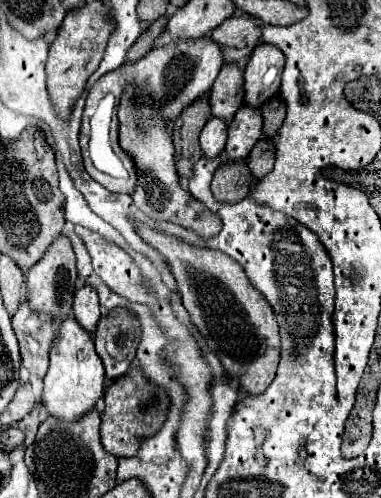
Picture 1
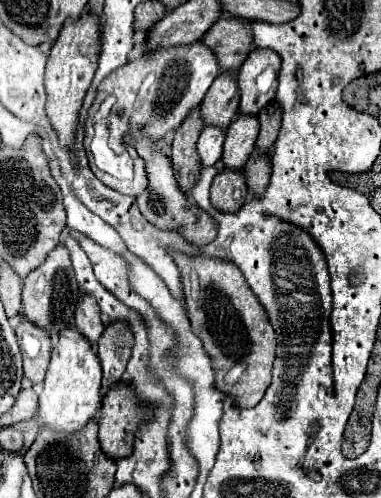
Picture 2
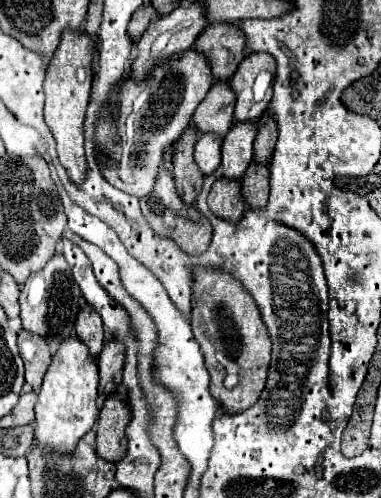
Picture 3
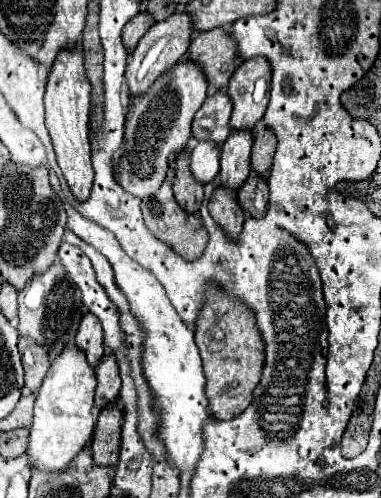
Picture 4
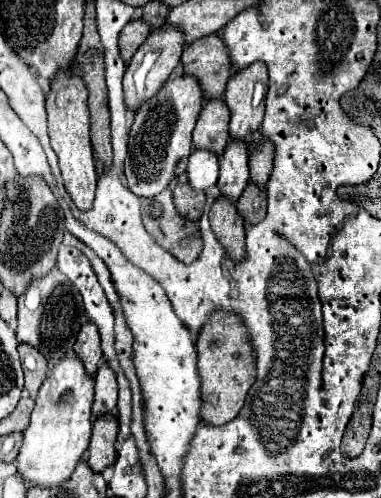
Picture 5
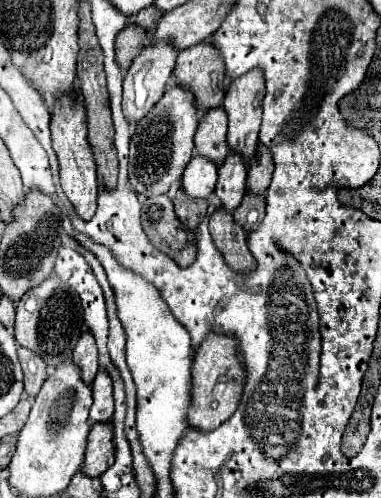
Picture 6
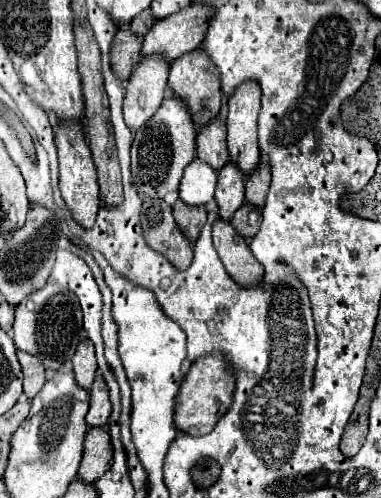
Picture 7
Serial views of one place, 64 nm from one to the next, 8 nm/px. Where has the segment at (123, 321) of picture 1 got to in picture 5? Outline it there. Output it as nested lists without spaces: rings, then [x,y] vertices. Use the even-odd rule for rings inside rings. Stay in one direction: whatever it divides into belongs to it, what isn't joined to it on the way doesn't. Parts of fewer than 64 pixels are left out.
[[[102,364],[94,376],[94,406],[92,406],[92,414],[94,416],[104,416],[116,410],[116,398],[118,398],[118,384],[116,384],[116,376],[110,370],[108,364]]]

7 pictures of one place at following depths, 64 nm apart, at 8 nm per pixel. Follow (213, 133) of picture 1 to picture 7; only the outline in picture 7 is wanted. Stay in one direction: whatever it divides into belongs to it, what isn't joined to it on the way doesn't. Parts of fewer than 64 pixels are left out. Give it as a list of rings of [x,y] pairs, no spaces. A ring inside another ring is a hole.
[[[198,158],[184,170],[180,180],[180,200],[188,206],[202,206],[214,198],[216,172]]]

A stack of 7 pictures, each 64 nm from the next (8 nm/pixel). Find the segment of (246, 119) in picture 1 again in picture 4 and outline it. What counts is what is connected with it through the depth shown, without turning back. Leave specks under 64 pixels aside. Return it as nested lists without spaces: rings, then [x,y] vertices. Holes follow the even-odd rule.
[[[232,132],[220,148],[220,186],[240,190],[250,174],[250,132]]]

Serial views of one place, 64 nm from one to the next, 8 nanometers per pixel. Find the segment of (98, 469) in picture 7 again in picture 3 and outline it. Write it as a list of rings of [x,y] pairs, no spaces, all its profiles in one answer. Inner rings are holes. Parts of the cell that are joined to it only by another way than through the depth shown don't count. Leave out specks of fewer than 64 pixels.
[[[108,398],[96,420],[96,454],[108,462],[118,462],[126,454],[124,428],[130,422],[130,408],[120,398]]]

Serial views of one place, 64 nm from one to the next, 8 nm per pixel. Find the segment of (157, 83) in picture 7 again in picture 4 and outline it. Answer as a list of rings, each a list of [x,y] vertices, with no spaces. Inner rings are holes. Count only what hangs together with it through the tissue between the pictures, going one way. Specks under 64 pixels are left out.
[[[172,14],[170,18],[156,22],[138,42],[136,50],[132,56],[128,56],[128,64],[126,64],[126,86],[130,92],[130,100],[134,100],[136,96],[142,96],[142,92],[148,92],[148,88],[152,88],[152,84],[164,74],[168,72],[168,68],[176,66],[190,44],[192,38],[192,20],[184,14]]]

